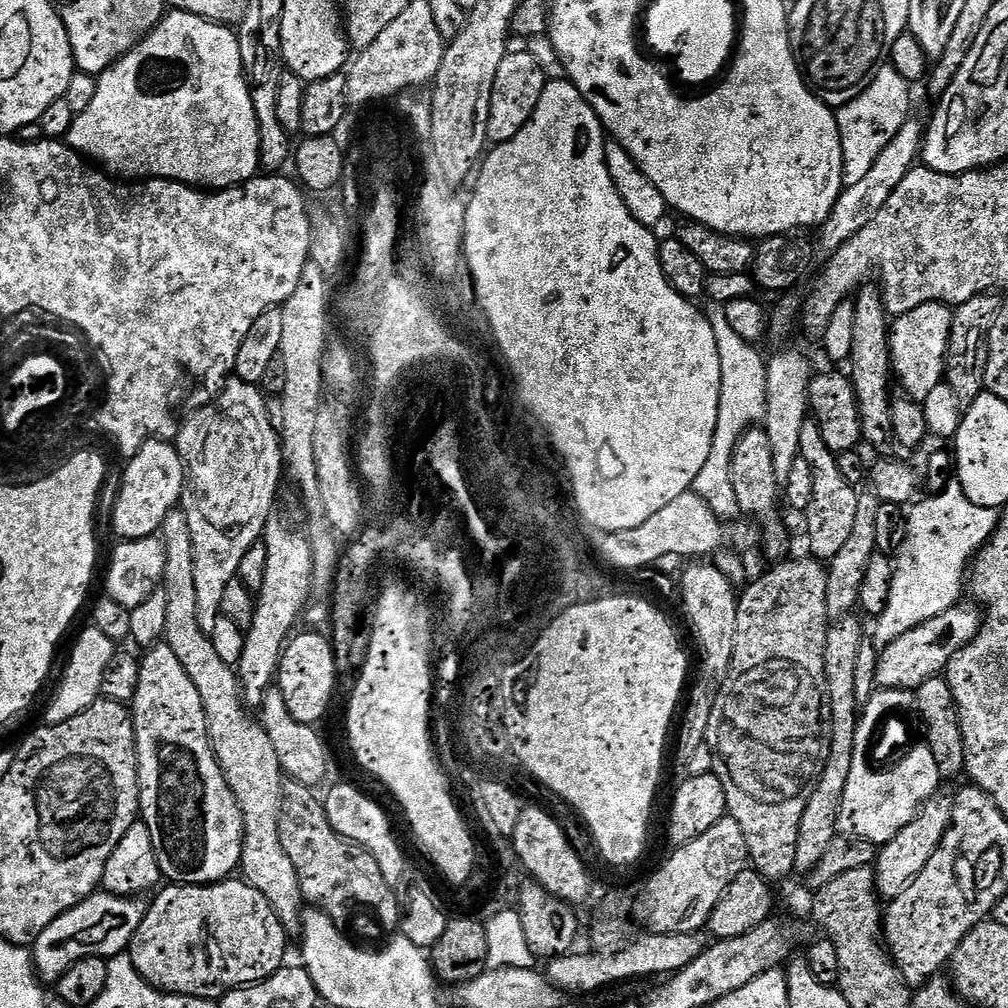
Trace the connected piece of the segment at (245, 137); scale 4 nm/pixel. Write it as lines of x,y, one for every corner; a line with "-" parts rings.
169,11
131,52
126,53
121,60
117,60
111,68
100,73
96,81
94,102
90,102
90,106
86,106
86,110
73,119
72,129
68,131
66,143
73,152
95,162
105,173
116,178
123,178
128,182
143,182
149,178
155,178
177,180
179,184
187,184
197,190
223,190
235,188
244,181
251,180
260,168
259,124
256,121
250,84
245,77
237,33
231,27
213,24
211,20
204,20
189,12

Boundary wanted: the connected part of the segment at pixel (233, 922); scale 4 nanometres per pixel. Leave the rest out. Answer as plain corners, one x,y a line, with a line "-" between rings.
243,878
236,879
231,881
232,885
228,885
228,882
173,883
171,886
164,886
168,888
161,887
155,893
156,901
152,900
147,905
145,917
142,918
130,945
132,965
141,978
155,988
177,992
180,996
219,998
233,988
267,981
269,976
285,967
284,951
288,948
288,942
284,938
286,932
283,924
259,890

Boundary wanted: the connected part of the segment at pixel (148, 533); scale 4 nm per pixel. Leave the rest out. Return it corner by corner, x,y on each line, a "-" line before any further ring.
144,442
123,468
120,493
117,494
116,505
112,508
112,528
120,535
118,537
121,541
155,537
161,531
167,515
180,504
180,491
183,488
185,491
184,461
176,452
175,443

